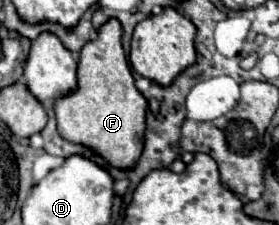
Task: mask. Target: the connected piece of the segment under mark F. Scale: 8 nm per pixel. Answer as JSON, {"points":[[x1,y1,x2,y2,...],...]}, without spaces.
{"points":[[109,18,101,28,97,30,97,38,89,40,81,52,79,52,79,64,77,64,77,90,73,94,61,96,55,100,55,116,57,116,57,128,59,134,75,144,91,146,97,154,101,154,111,166,117,168,131,168,143,150,143,132,145,132,145,110,147,102,141,96,141,92,133,84,133,74,125,58,125,50,121,46,121,22,117,18]]}

